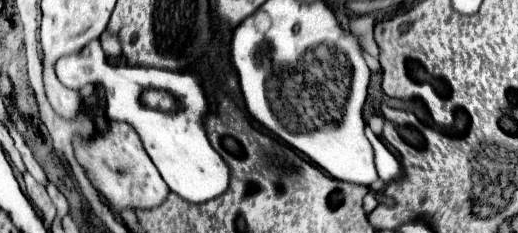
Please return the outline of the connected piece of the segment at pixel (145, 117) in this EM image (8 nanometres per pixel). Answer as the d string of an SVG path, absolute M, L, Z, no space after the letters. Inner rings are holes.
M100 39L88 43L82 51L60 57L54 63L56 77L62 85L70 89L82 89L85 85L104 85L106 89L106 115L112 121L124 121L136 129L142 139L146 153L152 163L160 171L166 185L178 193L182 199L192 203L204 203L218 195L222 195L228 187L228 165L224 159L212 149L204 127L202 117L208 113L208 101L200 87L198 75L194 71L174 73L166 69L148 69L148 67L130 67L130 65L110 65L102 51ZM146 87L158 87L170 91L180 103L182 111L178 113L162 113L148 109L140 103L140 93Z

